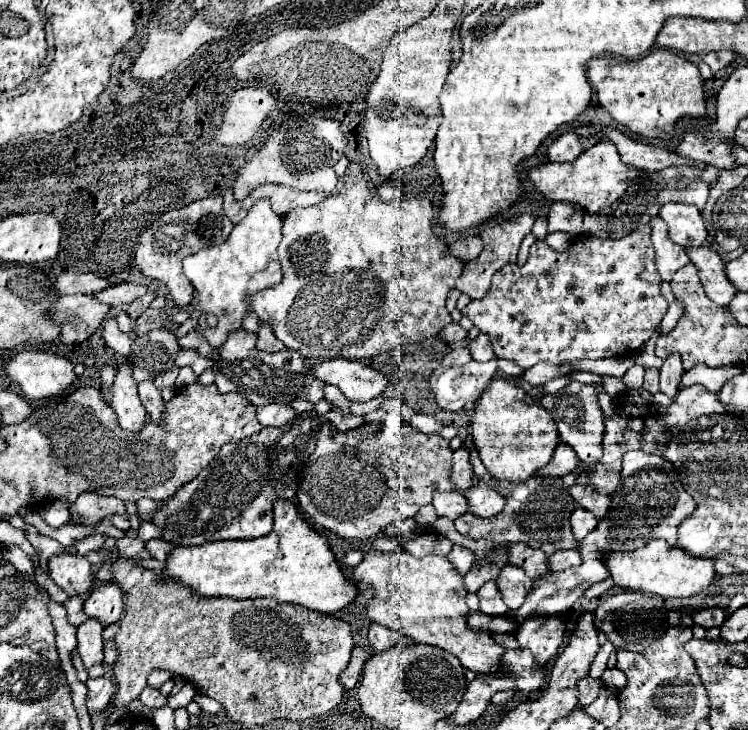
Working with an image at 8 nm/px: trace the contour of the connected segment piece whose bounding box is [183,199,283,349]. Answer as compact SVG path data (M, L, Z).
M261 199L249 209L247 217L233 227L225 243L201 249L195 255L183 259L183 273L193 283L197 293L195 311L217 315L217 327L203 331L207 343L213 349L225 343L225 335L229 331L237 331L241 327L241 319L249 311L245 297L281 281L283 273L277 257L281 227L283 219L271 211L267 199Z

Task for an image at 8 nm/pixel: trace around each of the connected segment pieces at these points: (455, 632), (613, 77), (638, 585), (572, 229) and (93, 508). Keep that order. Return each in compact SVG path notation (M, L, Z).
M405 549L391 553L367 551L363 553L363 561L353 567L351 575L355 585L371 589L371 599L363 607L367 619L391 627L411 637L415 643L437 645L453 653L475 673L493 673L499 669L499 657L505 649L491 639L489 631L473 631L467 627L467 591L463 577L453 571L447 557L425 555L419 559Z
M653 49L649 55L633 61L595 57L589 61L587 79L597 91L599 105L605 107L617 123L649 139L669 135L681 117L707 115L703 77L697 65L671 49Z
M653 539L641 549L635 551L611 551L603 555L603 563L609 569L613 581L623 591L651 593L661 597L689 597L703 591L713 583L715 571L709 559L691 557L679 547L667 545L663 539Z
M553 203L547 213L549 231L565 231L571 235L581 233L583 215L575 213L567 203Z
M85 491L77 497L75 503L69 505L71 521L79 525L97 525L101 519L125 513L123 501L117 497L101 497L93 491Z

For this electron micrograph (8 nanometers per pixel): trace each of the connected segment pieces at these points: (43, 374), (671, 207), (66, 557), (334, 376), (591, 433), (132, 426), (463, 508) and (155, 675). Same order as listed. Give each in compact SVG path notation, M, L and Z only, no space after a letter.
M19 351L5 365L5 373L21 385L27 399L55 397L75 379L73 363L47 351Z
M667 203L659 209L659 217L669 227L669 239L681 247L701 247L709 235L705 217L695 205Z
M59 553L49 557L49 575L51 579L67 593L79 595L91 587L91 563L81 555Z
M331 359L331 361L309 365L307 371L319 381L339 387L343 395L351 401L375 399L389 385L387 377L381 371L367 367L359 361Z
M571 381L563 391L555 393L555 395L543 395L539 399L541 407L545 411L549 411L557 423L557 431L563 443L567 443L579 457L579 461L589 463L589 467L593 463L597 463L597 459L601 457L601 439L603 439L603 411L597 403L597 395L595 389L591 385L579 383L579 381Z
M123 365L117 369L115 381L111 385L111 395L109 395L109 407L117 413L119 425L125 431L141 431L147 411L141 407L141 401L137 399L137 383L131 375L131 367Z
M435 491L433 495L433 507L437 511L437 515L443 515L443 517L449 517L449 519L457 519L459 515L467 513L469 507L467 507L467 499L459 493L459 491Z
M153 671L149 677L147 677L147 685L153 687L153 689L159 689L167 679L171 679L173 673L167 673L167 671Z

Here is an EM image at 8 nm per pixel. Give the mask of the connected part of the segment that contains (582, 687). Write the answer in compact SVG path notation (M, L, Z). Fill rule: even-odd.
M581 679L581 683L577 685L579 691L579 705L589 705L593 703L593 699L599 695L599 689L603 687L603 683L599 679Z

